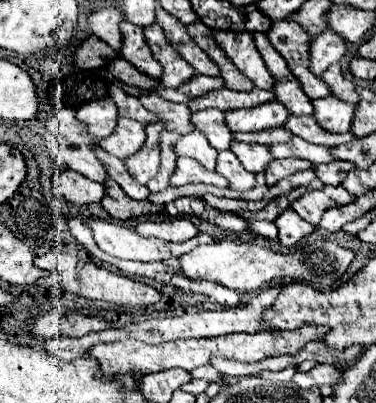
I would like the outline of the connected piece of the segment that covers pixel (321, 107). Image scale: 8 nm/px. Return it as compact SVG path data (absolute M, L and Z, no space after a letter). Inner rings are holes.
M319 98L313 100L315 106L315 120L329 132L349 132L353 124L353 112L357 110L355 104L351 102L341 102L339 98Z

